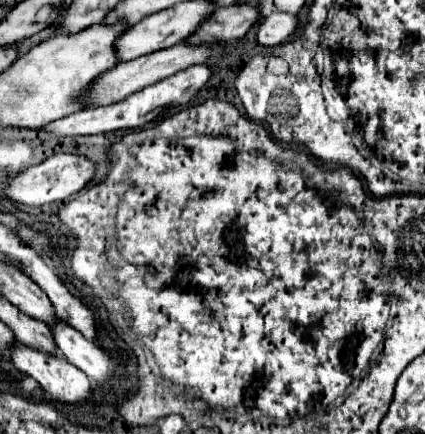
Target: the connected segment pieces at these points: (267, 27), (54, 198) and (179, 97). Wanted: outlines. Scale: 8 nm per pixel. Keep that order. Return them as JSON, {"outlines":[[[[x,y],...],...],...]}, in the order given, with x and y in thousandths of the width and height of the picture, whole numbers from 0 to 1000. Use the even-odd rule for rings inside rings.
{"outlines":[[[[626,28],[612,46],[607,65],[607,97],[616,106],[645,111],[664,97],[678,97],[701,74],[706,46],[696,32],[664,32],[664,28]]],[[[127,355],[89,382],[71,382],[42,406],[28,410],[19,433],[9,438],[14,456],[33,465],[52,465],[61,475],[104,475],[122,465],[146,465],[188,438],[198,438],[226,406],[226,378],[193,355]]],[[[461,147],[447,152],[419,171],[405,171],[400,180],[386,180],[381,189],[367,189],[362,198],[344,198],[344,207],[329,207],[325,217],[306,217],[306,226],[292,226],[287,235],[268,244],[235,244],[231,253],[193,253],[179,263],[165,263],[155,272],[127,276],[113,290],[104,290],[113,304],[127,304],[136,313],[184,313],[184,309],[235,309],[235,304],[268,304],[268,300],[296,300],[296,295],[329,295],[348,281],[358,281],[391,244],[433,244],[442,240],[471,203],[489,194],[499,180],[499,157],[489,147]]]]}

